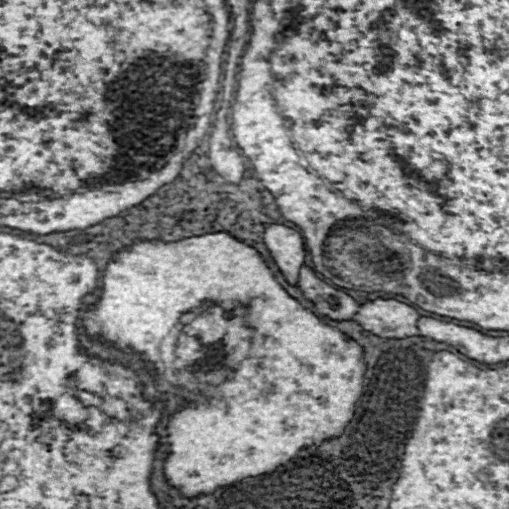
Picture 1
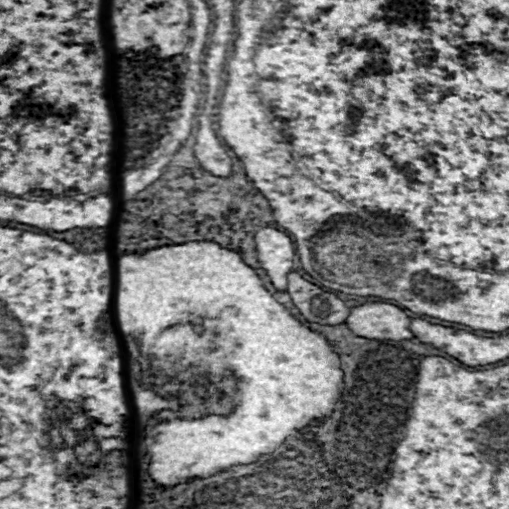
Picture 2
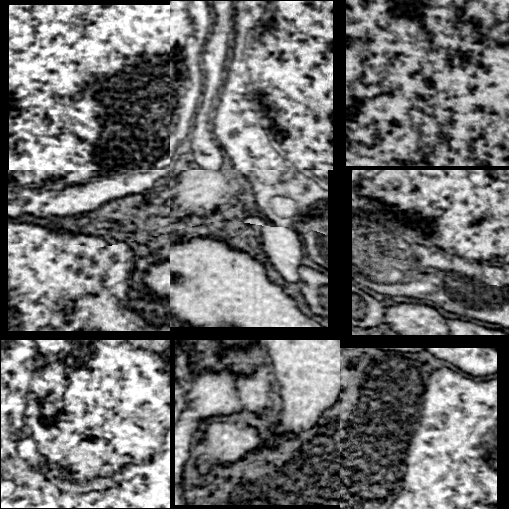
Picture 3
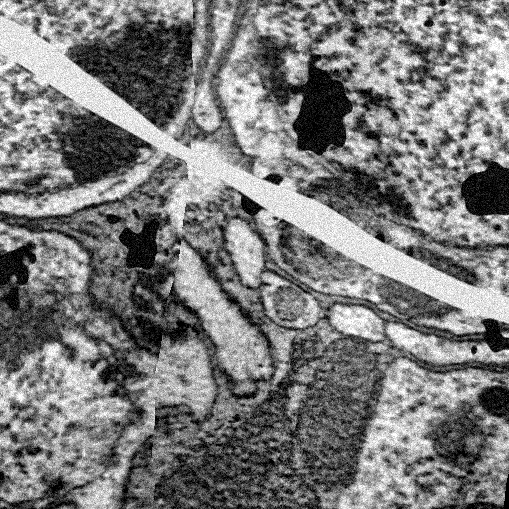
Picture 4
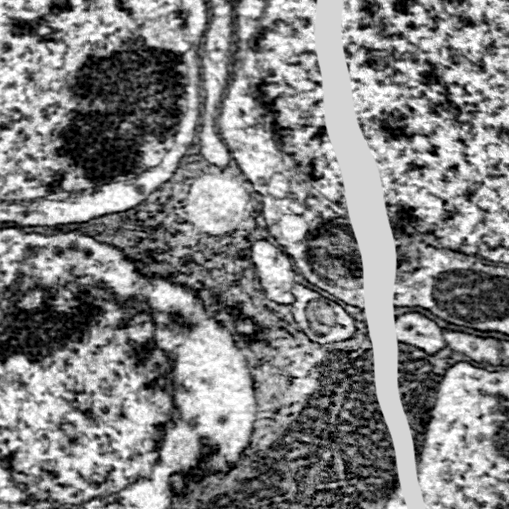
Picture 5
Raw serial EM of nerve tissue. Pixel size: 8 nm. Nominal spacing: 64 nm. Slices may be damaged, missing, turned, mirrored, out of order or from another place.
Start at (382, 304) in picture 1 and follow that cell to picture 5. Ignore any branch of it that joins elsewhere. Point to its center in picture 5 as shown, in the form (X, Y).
(411, 329)

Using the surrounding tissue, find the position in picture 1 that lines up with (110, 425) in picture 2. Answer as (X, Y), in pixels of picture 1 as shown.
(92, 425)

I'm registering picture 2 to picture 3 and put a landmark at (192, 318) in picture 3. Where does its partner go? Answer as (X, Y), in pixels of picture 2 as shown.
(177, 330)

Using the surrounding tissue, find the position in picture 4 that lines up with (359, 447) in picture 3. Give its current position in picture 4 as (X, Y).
(313, 429)

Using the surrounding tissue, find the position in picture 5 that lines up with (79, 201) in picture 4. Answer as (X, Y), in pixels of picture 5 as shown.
(95, 206)

